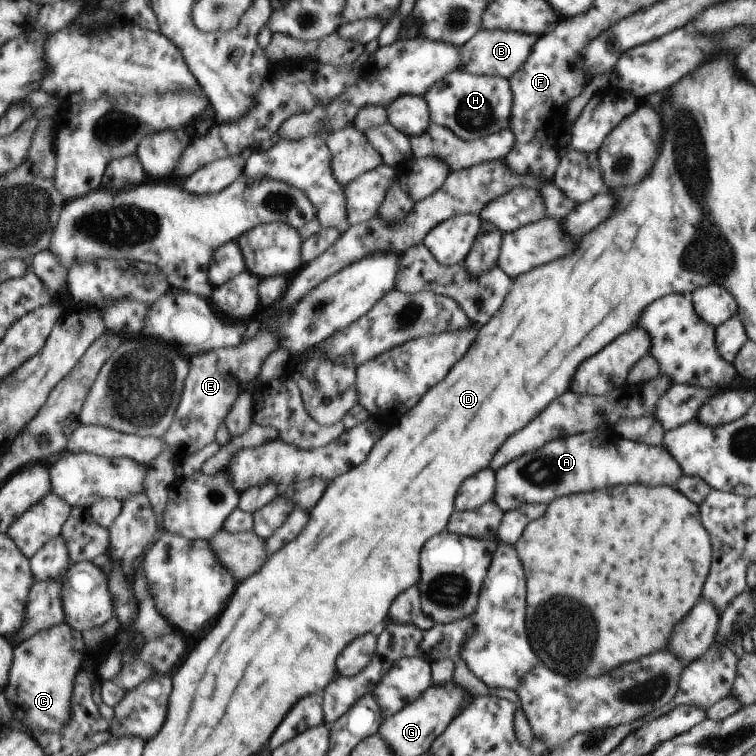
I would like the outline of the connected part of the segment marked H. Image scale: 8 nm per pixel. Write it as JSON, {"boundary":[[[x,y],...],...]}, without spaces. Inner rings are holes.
{"boundary":[[[453,71],[441,77],[422,96],[427,100],[431,124],[448,128],[463,140],[483,138],[508,126],[512,110],[512,89],[508,79],[497,75],[472,75]]]}

